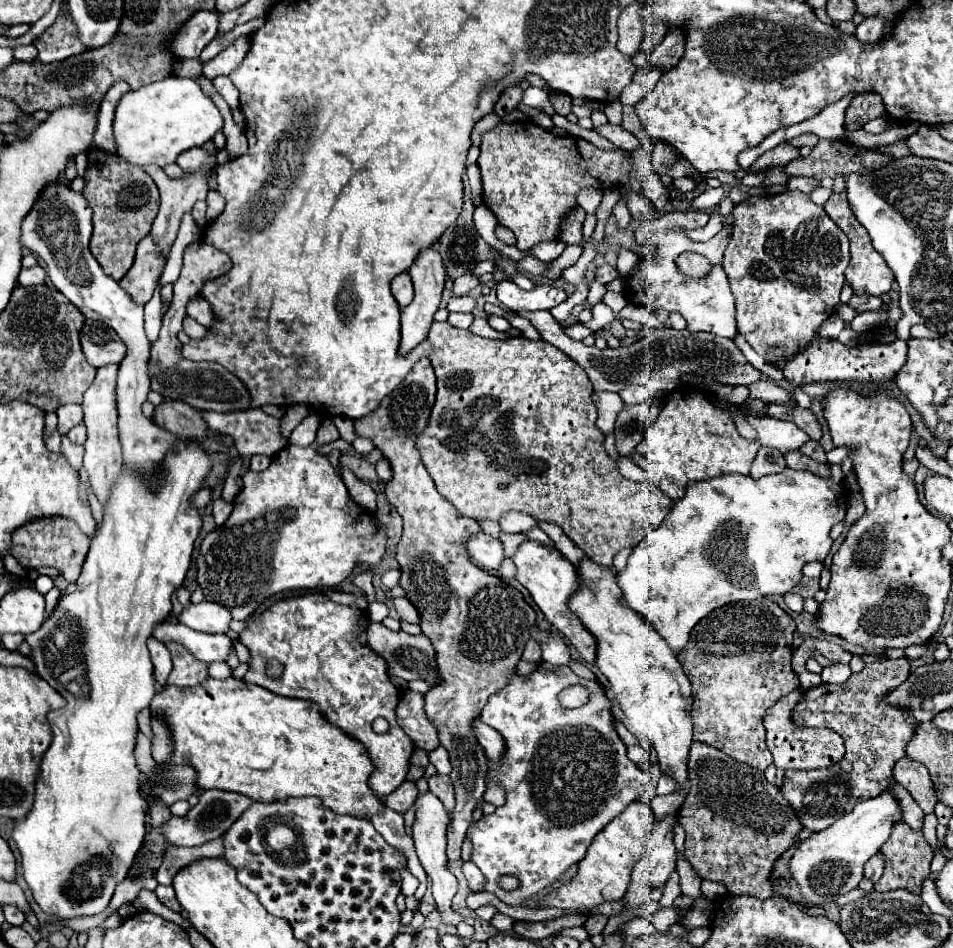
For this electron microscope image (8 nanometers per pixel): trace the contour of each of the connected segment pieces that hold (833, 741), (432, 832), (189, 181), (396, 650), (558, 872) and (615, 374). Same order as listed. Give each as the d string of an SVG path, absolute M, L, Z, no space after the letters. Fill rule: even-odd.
M793 690L787 698L781 698L777 706L769 708L769 714L765 714L765 730L767 730L767 748L775 758L775 766L781 770L819 770L827 768L839 762L845 754L844 740L837 732L829 728L807 728L797 726L793 722L793 706L805 696L805 692Z
M427 792L427 794L421 794L415 802L417 806L417 818L415 818L415 824L413 824L413 840L415 840L415 850L417 850L417 856L419 856L419 862L423 866L423 870L427 872L429 880L433 882L433 896L435 896L435 902L437 902L437 908L441 912L441 918L447 926L457 926L459 922L469 922L473 924L473 918L463 918L459 914L455 914L451 910L451 898L455 896L455 890L457 890L457 880L455 876L449 872L447 868L447 854L445 854L445 830L447 830L447 822L449 822L449 816L445 814L445 808L441 804L441 800Z
M143 166L143 170L153 178L161 194L159 214L153 222L151 234L157 238L163 254L167 254L177 238L181 216L191 210L197 200L205 200L209 188L201 174L187 174L187 178L173 180L159 166Z
M369 622L367 626L369 626L369 630L367 630L369 648L387 662L389 674L393 674L397 678L403 678L407 682L421 678L421 680L427 680L431 686L435 686L439 682L439 674L437 674L437 666L435 666L435 650L425 636L391 632L383 624L375 624L375 622Z
M541 662L537 670L525 680L515 674L511 682L497 692L497 696L493 694L489 698L481 712L481 720L499 730L507 742L505 758L501 760L499 768L493 770L493 776L507 790L507 802L469 828L473 842L471 862L483 872L487 880L487 892L495 894L507 906L527 906L529 898L543 892L571 866L579 864L585 858L595 834L601 832L615 816L619 816L629 802L639 800L647 790L651 778L645 770L629 760L627 746L613 730L611 702L607 700L603 686L599 682L583 680L571 670L549 670L549 666ZM575 684L581 684L589 690L589 700L575 710L567 710L559 704L557 696L561 690ZM503 874L519 878L521 886L513 892L505 892L497 884L499 876Z
M533 312L533 314L521 314L527 318L541 338L559 350L563 350L569 358L573 358L577 364L581 364L597 390L609 390L609 392L619 392L621 388L629 384L645 384L653 392L661 390L673 390L675 384L683 374L699 374L703 378L729 384L729 386L749 386L761 378L761 372L753 368L743 352L733 344L731 338L721 338L709 332L691 332L691 330L653 330L649 336L639 338L637 342L625 346L625 348L593 348L585 346L579 340L573 340L565 334L565 330L559 326L559 322L551 316L551 312Z

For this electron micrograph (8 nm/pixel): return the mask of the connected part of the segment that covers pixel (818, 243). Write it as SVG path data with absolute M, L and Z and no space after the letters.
M787 190L773 198L751 196L745 202L735 204L733 218L735 226L725 250L723 268L737 306L737 330L759 356L779 348L781 358L787 360L805 342L809 344L813 340L819 326L839 306L839 294L845 282L843 272L849 264L849 240L843 230L831 222L823 206L815 204L809 194L799 190Z

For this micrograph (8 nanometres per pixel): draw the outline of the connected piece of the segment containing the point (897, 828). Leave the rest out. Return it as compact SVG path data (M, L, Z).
M899 820L893 824L893 832L891 832L889 840L881 846L879 852L885 858L885 872L883 872L881 880L875 884L875 890L877 892L891 892L891 890L903 888L903 890L909 890L911 894L919 896L923 882L929 876L929 866L933 860L933 848L925 840L923 832L917 832L909 824L905 824L903 820Z

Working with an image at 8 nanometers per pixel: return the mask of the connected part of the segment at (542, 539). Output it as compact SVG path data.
M533 528L523 533L530 540L537 541L550 549L555 549L553 541L540 528Z

